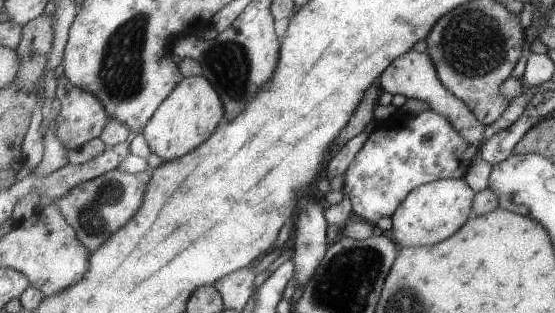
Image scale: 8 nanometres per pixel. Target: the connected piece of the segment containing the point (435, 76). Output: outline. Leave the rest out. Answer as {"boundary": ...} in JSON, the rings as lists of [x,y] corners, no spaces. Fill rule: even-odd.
{"boundary":[[[409,51],[409,55],[399,57],[381,77],[382,88],[384,91],[390,92],[393,96],[403,94],[408,98],[417,98],[426,101],[430,105],[430,109],[440,112],[447,119],[451,119],[456,125],[457,131],[461,131],[461,135],[465,137],[473,145],[473,143],[482,144],[485,140],[485,125],[473,113],[472,108],[468,106],[462,99],[459,99],[454,93],[451,93],[445,84],[441,81],[440,75],[437,73],[436,64],[433,63],[432,56],[427,51]]]}

